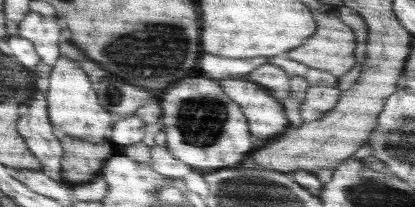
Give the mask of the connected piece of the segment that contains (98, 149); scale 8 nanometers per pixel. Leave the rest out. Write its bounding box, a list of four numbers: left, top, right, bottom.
[61,136,113,182]

